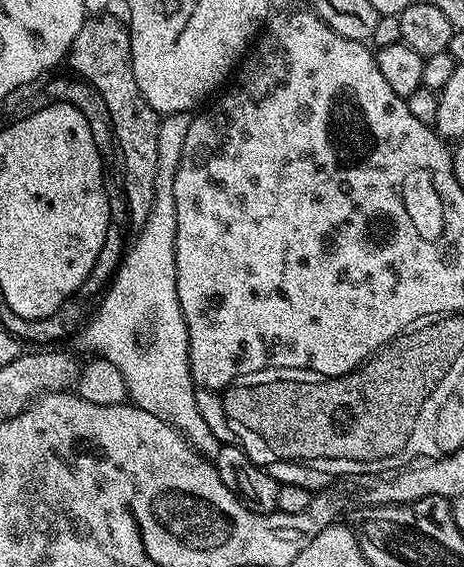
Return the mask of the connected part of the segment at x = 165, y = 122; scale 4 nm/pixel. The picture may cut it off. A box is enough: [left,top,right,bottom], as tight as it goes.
[69,113,221,459]

